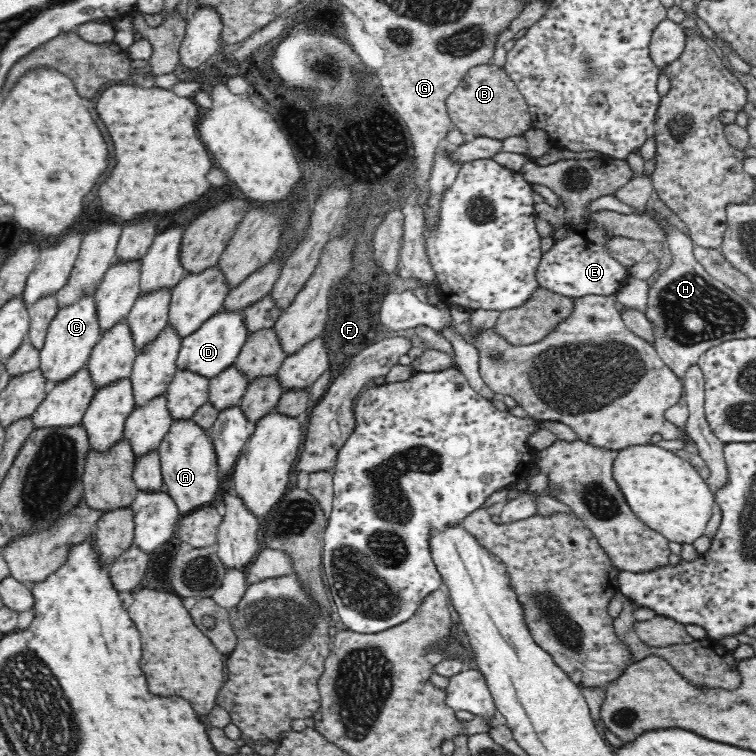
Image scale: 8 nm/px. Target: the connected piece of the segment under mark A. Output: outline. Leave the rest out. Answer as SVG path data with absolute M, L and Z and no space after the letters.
M190 418L179 419L173 422L170 431L157 448L165 484L164 490L173 498L182 515L212 502L220 488L220 467L210 431L200 427Z

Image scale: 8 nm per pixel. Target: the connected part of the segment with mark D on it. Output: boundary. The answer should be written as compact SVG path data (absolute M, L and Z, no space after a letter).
M222 307L219 312L208 318L206 322L202 322L198 330L182 339L177 358L178 368L187 368L208 379L214 378L237 360L237 356L240 354L248 335L245 318L243 318L243 309L228 310Z

